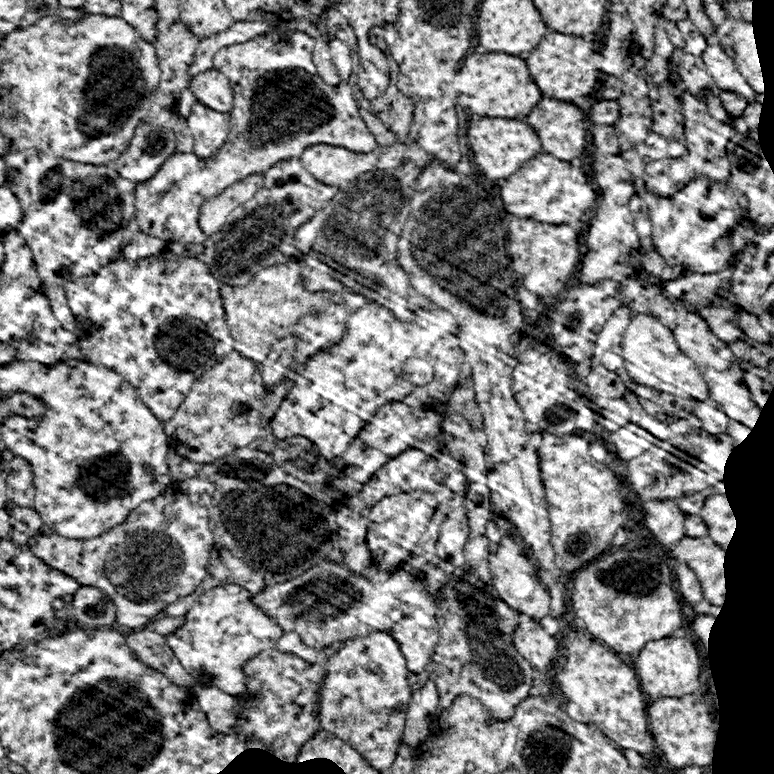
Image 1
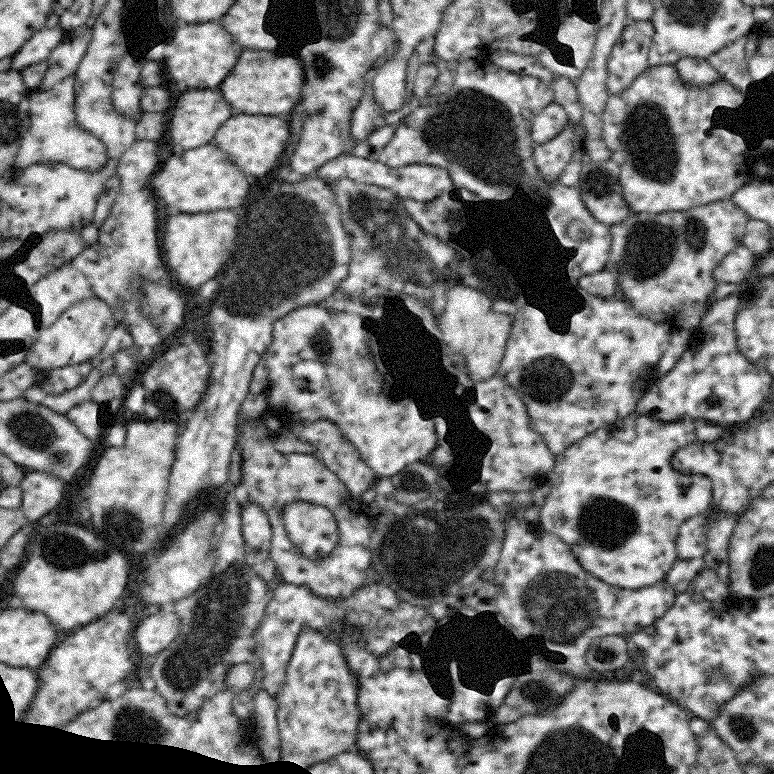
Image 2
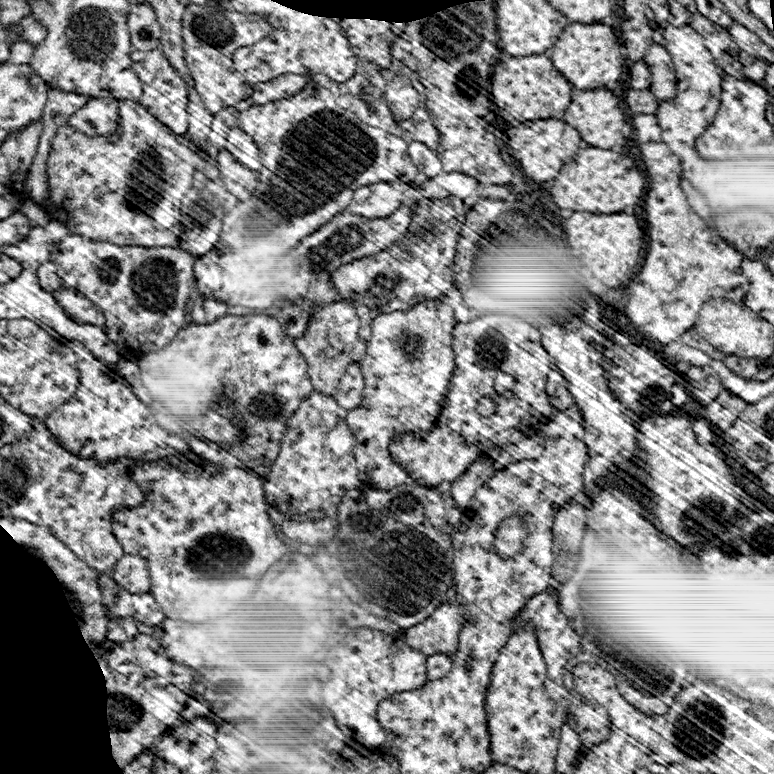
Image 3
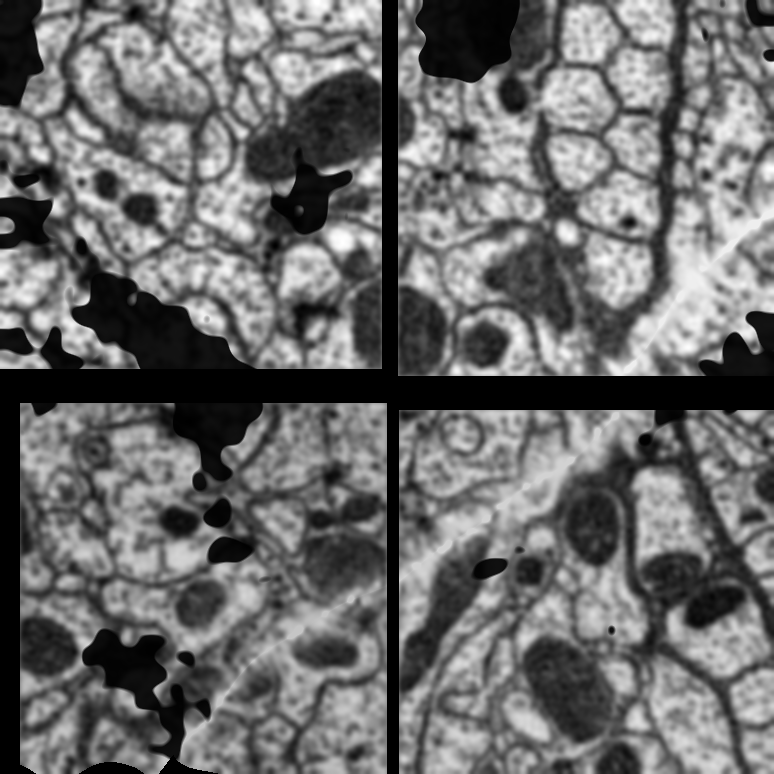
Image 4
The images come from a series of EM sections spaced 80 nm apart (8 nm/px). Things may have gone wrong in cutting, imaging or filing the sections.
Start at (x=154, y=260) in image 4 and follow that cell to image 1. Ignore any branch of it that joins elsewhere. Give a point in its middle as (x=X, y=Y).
(x=161, y=322)

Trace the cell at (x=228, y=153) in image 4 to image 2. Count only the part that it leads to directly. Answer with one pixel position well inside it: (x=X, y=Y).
(x=599, y=186)

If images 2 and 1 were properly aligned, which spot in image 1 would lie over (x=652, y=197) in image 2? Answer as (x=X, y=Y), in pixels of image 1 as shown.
(x=103, y=148)

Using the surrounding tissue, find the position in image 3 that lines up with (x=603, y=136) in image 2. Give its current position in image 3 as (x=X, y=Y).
(x=189, y=169)

